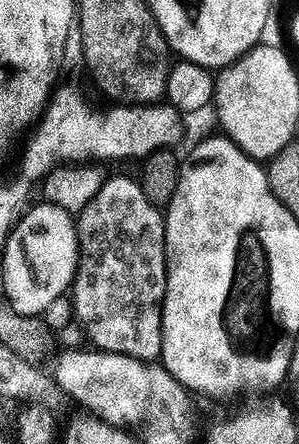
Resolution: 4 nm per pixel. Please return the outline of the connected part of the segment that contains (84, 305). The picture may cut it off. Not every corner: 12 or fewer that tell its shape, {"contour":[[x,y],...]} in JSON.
{"contour":[[113,176],[77,213],[74,316],[100,352],[162,354],[166,218]]}

